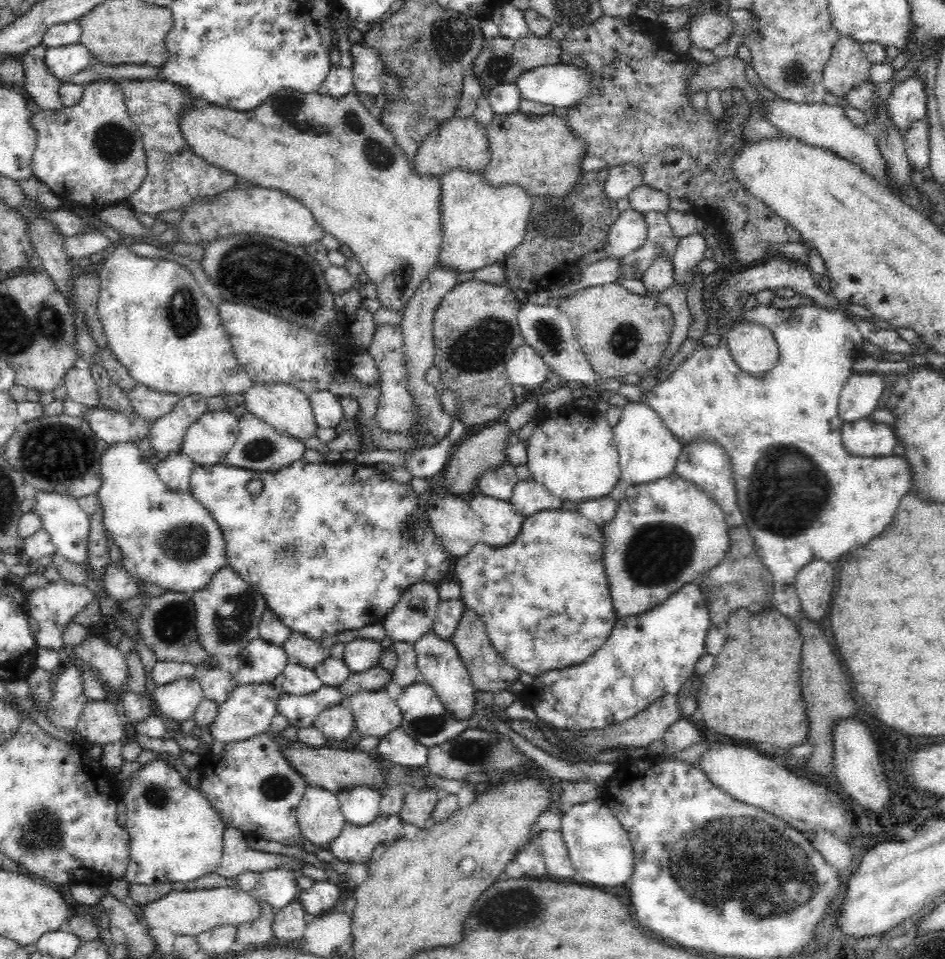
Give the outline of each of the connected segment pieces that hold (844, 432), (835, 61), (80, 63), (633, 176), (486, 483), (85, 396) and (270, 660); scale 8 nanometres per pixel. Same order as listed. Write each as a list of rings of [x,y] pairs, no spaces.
[[[872,417],[844,423],[841,428],[841,440],[846,452],[862,457],[891,455],[897,443],[892,426]]]
[[[839,37],[824,68],[823,86],[836,99],[842,99],[856,85],[869,81],[870,68],[861,44],[852,37]]]
[[[64,45],[60,48],[47,48],[44,63],[47,70],[62,82],[70,82],[71,77],[85,70],[93,56],[84,45]]]
[[[632,163],[607,167],[606,169],[608,176],[606,176],[604,192],[614,202],[627,198],[636,186],[642,185],[642,171]]]
[[[506,463],[499,469],[490,469],[480,475],[477,486],[480,488],[480,494],[509,502],[517,482],[518,476],[516,475],[515,466],[511,463]]]
[[[72,367],[64,376],[63,386],[67,390],[67,399],[83,404],[85,407],[100,407],[100,395],[90,369]]]
[[[258,637],[230,658],[229,671],[237,685],[272,684],[287,663],[283,647]]]

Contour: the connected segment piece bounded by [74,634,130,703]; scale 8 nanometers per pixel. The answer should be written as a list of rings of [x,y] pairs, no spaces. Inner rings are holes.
[[[90,634],[80,646],[75,646],[74,654],[84,664],[98,670],[98,678],[107,693],[106,701],[115,703],[128,694],[126,684],[130,675],[124,653],[106,644],[104,639],[98,634]]]

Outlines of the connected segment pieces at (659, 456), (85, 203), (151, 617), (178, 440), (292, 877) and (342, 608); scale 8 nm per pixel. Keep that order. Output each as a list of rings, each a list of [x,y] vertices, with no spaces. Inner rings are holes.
[[[629,402],[623,406],[618,424],[613,427],[613,439],[619,450],[621,477],[609,496],[617,503],[625,497],[630,485],[649,483],[674,473],[677,458],[684,448],[672,431],[668,430],[660,415],[646,402]]]
[[[94,82],[83,88],[82,99],[75,106],[64,107],[60,111],[36,112],[36,121],[31,121],[36,132],[36,147],[31,160],[32,174],[48,186],[64,207],[97,215],[106,208],[128,206],[130,196],[144,182],[147,173],[145,148],[125,104],[123,92],[116,84]]]
[[[166,591],[158,598],[152,598],[138,620],[138,629],[152,650],[158,661],[190,663],[196,668],[203,668],[214,664],[211,654],[200,646],[198,627],[196,627],[196,605],[193,602],[193,593]]]
[[[191,394],[181,398],[168,414],[150,423],[147,437],[151,440],[152,451],[180,451],[188,427],[205,412],[205,396]]]
[[[270,868],[259,872],[259,879],[256,888],[252,891],[262,901],[266,901],[269,905],[276,908],[284,908],[291,902],[297,900],[302,892],[297,885],[297,875],[293,874],[292,870],[287,868]]]
[[[294,461],[291,465],[287,467],[278,469],[277,471],[270,471],[270,472],[254,472],[248,469],[243,468],[236,468],[231,467],[226,464],[217,464],[214,466],[202,466],[202,465],[195,465],[192,468],[192,474],[190,477],[189,488],[188,491],[191,493],[192,497],[196,500],[200,501],[200,504],[204,505],[206,510],[210,511],[210,514],[216,519],[216,522],[219,524],[220,530],[222,530],[222,534],[224,537],[224,541],[226,541],[226,551],[228,551],[228,567],[234,569],[240,579],[246,581],[248,585],[252,588],[257,588],[257,591],[260,592],[260,595],[264,596],[266,600],[266,605],[268,605],[268,609],[272,610],[272,612],[276,613],[278,619],[290,629],[293,633],[299,633],[300,635],[304,635],[308,639],[313,639],[314,641],[319,641],[324,638],[324,636],[332,636],[333,634],[336,635],[337,633],[344,632],[344,630],[356,630],[356,628],[362,628],[362,626],[372,626],[372,624],[381,624],[382,620],[386,617],[386,614],[394,608],[394,606],[400,600],[400,596],[402,596],[403,590],[414,585],[416,582],[428,582],[439,584],[442,580],[444,580],[444,576],[448,574],[448,570],[450,570],[450,558],[451,556],[446,553],[444,549],[444,545],[436,536],[434,531],[431,531],[431,526],[429,525],[429,521],[422,523],[419,527],[416,527],[413,530],[413,533],[410,535],[410,531],[406,531],[407,525],[410,524],[412,520],[412,516],[414,516],[415,507],[416,507],[416,493],[414,489],[410,487],[410,483],[396,483],[396,480],[388,480],[382,472],[378,472],[376,468],[370,468],[370,466],[356,466],[356,464],[352,464],[350,462],[350,466],[344,462],[344,464],[304,464],[302,468],[300,468],[300,462]],[[250,480],[262,480],[263,482],[263,490],[258,494],[258,496],[252,496],[248,493],[246,489],[246,483],[250,482]]]

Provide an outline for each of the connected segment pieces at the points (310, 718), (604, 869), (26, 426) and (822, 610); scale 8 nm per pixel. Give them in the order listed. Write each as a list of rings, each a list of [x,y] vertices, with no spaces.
[[[322,686],[320,690],[310,695],[290,695],[279,689],[279,699],[276,702],[277,715],[284,717],[290,726],[296,728],[309,727],[328,706],[345,703],[342,691],[336,687]]]
[[[598,798],[570,806],[563,813],[560,831],[574,868],[580,872],[580,876],[584,876],[586,882],[596,886],[618,886],[632,876],[635,859],[629,834],[603,800]]]
[[[46,417],[19,423],[14,434],[5,442],[5,459],[13,466],[29,487],[30,491],[56,491],[78,500],[86,495],[98,493],[100,488],[100,456],[108,444],[100,440],[88,428],[82,417]]]
[[[822,560],[809,562],[796,576],[794,591],[801,605],[801,611],[806,618],[816,623],[826,616],[830,608],[832,590],[834,590],[834,570],[830,568],[830,564]]]

